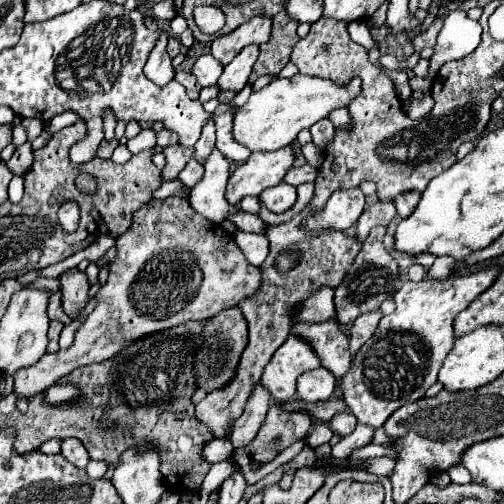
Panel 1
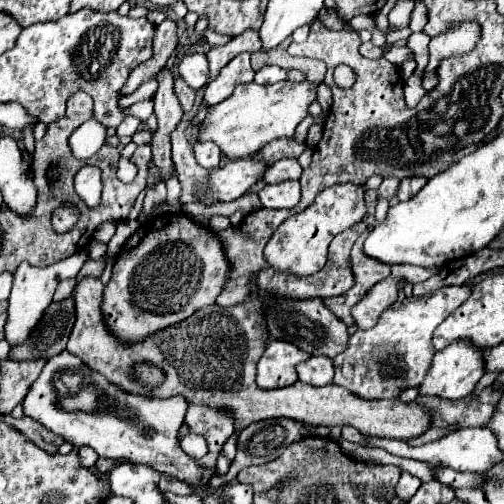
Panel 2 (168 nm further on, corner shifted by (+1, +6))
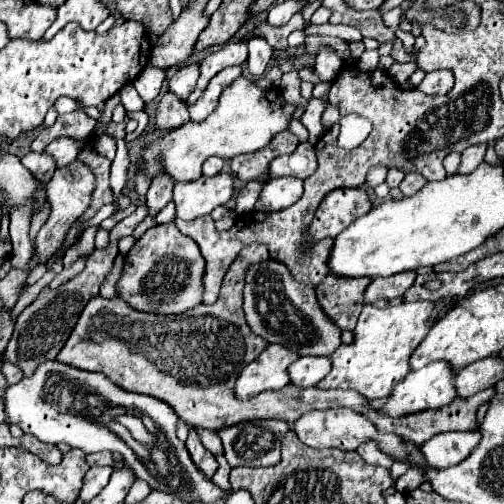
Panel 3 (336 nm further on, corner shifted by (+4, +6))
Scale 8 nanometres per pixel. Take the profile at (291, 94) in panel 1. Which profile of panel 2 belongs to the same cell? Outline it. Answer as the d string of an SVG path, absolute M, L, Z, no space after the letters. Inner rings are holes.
M286 80L270 86L260 86L256 82L238 84L230 98L208 110L196 140L214 142L230 160L248 158L276 138L294 136L294 128L308 116L312 100L316 100L316 84L312 82L294 84Z

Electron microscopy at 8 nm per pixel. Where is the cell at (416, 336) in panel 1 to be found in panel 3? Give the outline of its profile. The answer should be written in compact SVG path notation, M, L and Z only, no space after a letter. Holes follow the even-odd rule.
M441 300L437 304L429 302L403 302L399 306L375 308L363 306L357 328L353 330L353 342L341 344L333 354L331 372L319 382L319 388L343 388L355 390L369 400L383 398L391 394L391 390L403 382L403 376L411 372L409 358L419 346L419 342L427 336L433 324L439 320L443 312L455 306L455 300Z

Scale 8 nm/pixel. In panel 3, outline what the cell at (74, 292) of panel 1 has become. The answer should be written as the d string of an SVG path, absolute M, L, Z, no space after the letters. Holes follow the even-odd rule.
M245 246L225 274L219 300L211 306L201 304L177 316L143 314L133 310L119 298L95 296L87 302L85 310L81 312L57 360L81 370L101 372L113 384L121 386L127 392L159 398L167 402L189 426L203 426L215 432L223 426L261 418L279 418L293 424L295 418L301 418L311 410L327 408L351 408L355 412L361 412L363 416L371 418L371 422L375 422L379 430L395 434L415 444L423 444L439 432L477 428L475 410L495 396L495 388L481 390L471 398L455 398L451 404L439 410L425 410L423 414L409 414L407 418L383 418L379 410L369 406L369 400L351 390L303 390L289 384L287 388L278 391L262 392L251 400L239 400L235 396L235 382L239 370L267 346L267 342L255 336L245 322L243 282L249 266L267 258L267 246Z

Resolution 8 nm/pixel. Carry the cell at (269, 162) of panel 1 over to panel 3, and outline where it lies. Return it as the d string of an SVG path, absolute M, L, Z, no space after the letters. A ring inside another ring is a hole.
M219 172L209 178L201 176L195 182L177 182L173 188L177 218L193 220L211 214L221 204L227 204L233 196L233 182L235 176L231 172Z

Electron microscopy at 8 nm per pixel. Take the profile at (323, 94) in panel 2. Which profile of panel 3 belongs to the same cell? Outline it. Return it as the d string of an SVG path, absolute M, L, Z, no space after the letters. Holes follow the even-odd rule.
M321 50L319 56L315 58L315 76L321 82L329 82L337 76L341 68L341 60L335 56L333 50Z

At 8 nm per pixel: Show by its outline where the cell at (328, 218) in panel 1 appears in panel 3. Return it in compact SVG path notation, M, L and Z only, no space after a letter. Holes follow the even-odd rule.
M337 188L329 192L319 204L311 224L307 226L307 238L323 240L335 238L351 222L371 210L371 202L363 188Z

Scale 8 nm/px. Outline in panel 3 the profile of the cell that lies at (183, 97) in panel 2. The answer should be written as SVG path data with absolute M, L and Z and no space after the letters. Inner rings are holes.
M165 92L163 98L159 100L157 106L157 118L155 118L155 126L163 128L163 130L173 130L183 126L189 120L187 114L187 104L179 98L175 98L175 94Z

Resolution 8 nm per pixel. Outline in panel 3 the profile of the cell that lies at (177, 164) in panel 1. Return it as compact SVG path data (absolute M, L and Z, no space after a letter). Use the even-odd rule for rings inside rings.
M139 204L137 210L123 218L109 234L111 234L111 242L107 248L103 250L95 250L89 258L87 258L87 266L81 274L77 274L75 278L71 278L69 282L61 284L57 290L51 290L51 288L43 288L41 294L35 298L35 302L31 302L17 318L15 322L15 330L13 330L13 336L7 344L7 350L3 354L5 360L13 362L15 366L19 366L23 370L25 376L31 376L35 372L35 368L45 362L45 360L53 360L59 350L65 346L73 326L77 324L77 318L79 314L83 312L85 304L89 302L89 298L97 296L99 294L99 286L101 282L105 280L105 276L109 274L109 270L113 268L113 260L115 256L119 254L119 248L117 248L117 240L123 238L123 236L129 236L133 234L135 226L147 216L147 206Z

